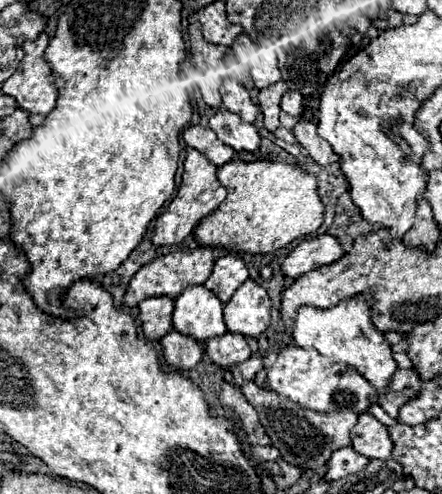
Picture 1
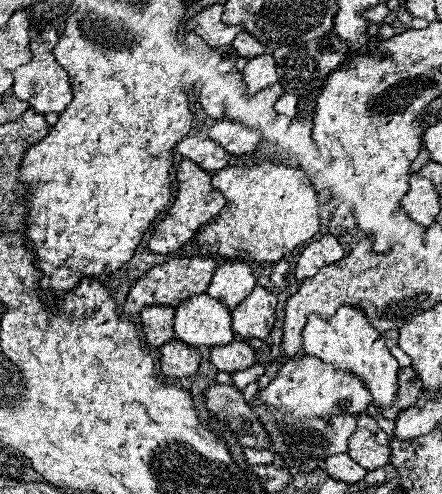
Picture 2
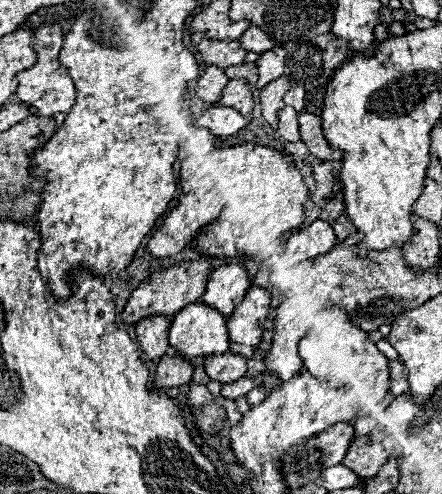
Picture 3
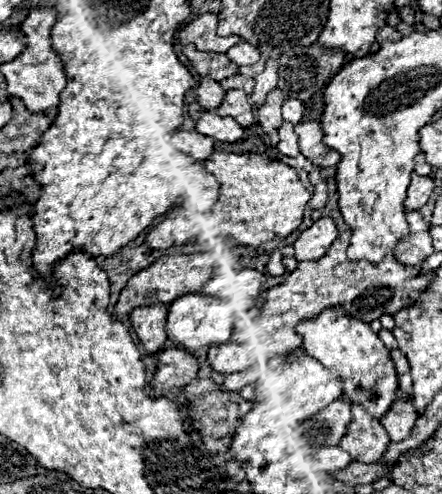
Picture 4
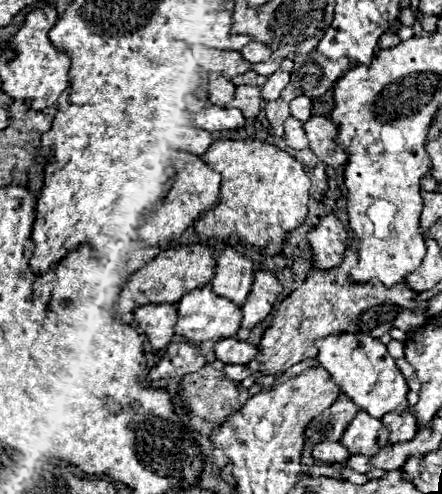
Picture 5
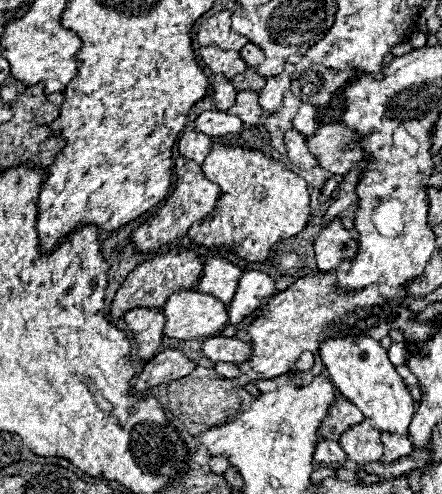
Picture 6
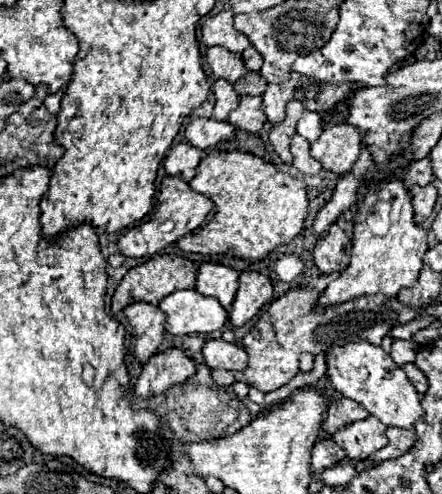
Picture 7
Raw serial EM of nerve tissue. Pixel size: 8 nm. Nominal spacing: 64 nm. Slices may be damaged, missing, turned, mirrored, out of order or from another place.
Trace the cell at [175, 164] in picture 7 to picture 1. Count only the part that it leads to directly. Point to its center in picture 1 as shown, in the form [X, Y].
[204, 140]

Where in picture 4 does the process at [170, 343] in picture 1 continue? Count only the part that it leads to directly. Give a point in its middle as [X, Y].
[176, 367]

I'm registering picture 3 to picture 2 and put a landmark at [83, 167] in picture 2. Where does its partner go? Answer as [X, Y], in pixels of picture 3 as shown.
[87, 166]

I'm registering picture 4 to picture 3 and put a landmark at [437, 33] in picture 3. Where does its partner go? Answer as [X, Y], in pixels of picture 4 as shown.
[438, 31]

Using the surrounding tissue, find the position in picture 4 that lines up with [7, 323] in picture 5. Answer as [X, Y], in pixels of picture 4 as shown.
[12, 311]

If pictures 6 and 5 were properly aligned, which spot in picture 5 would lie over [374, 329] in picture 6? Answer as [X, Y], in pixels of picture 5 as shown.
[377, 329]

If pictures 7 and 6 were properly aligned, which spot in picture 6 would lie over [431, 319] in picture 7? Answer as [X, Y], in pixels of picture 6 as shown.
[433, 318]

